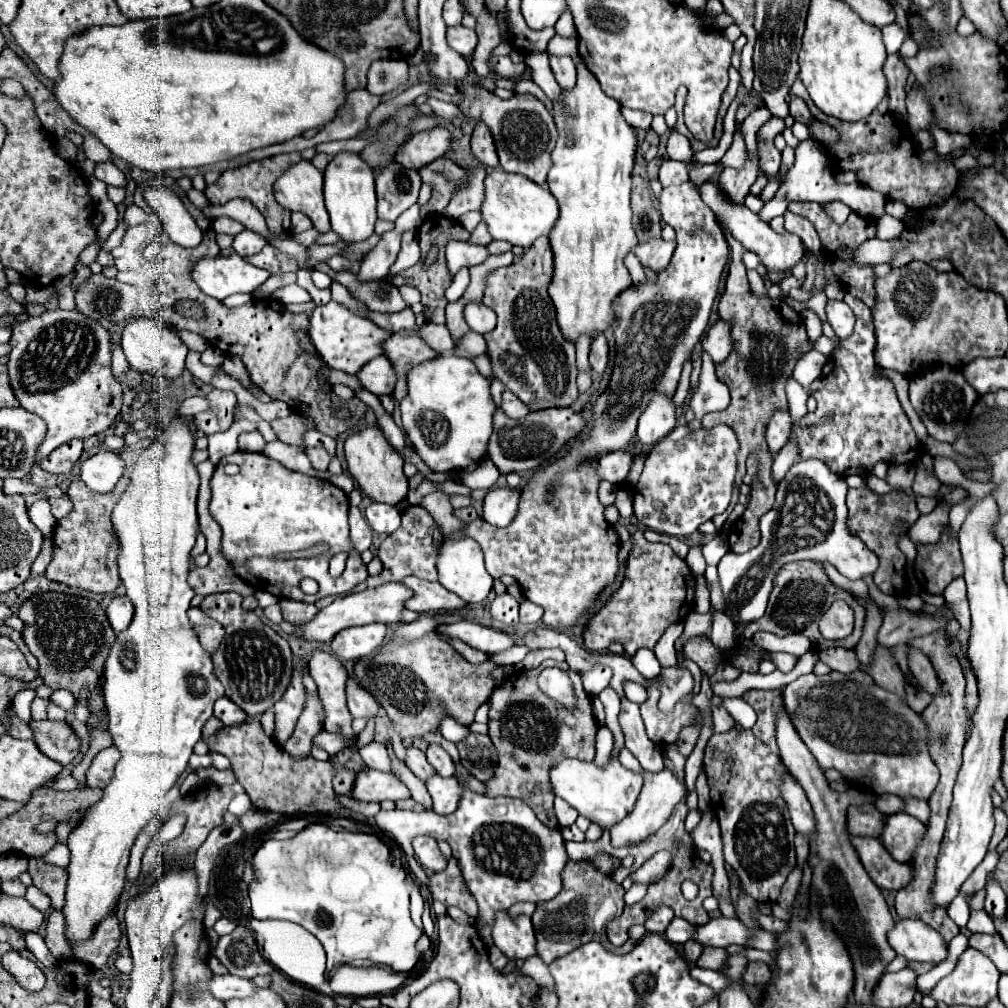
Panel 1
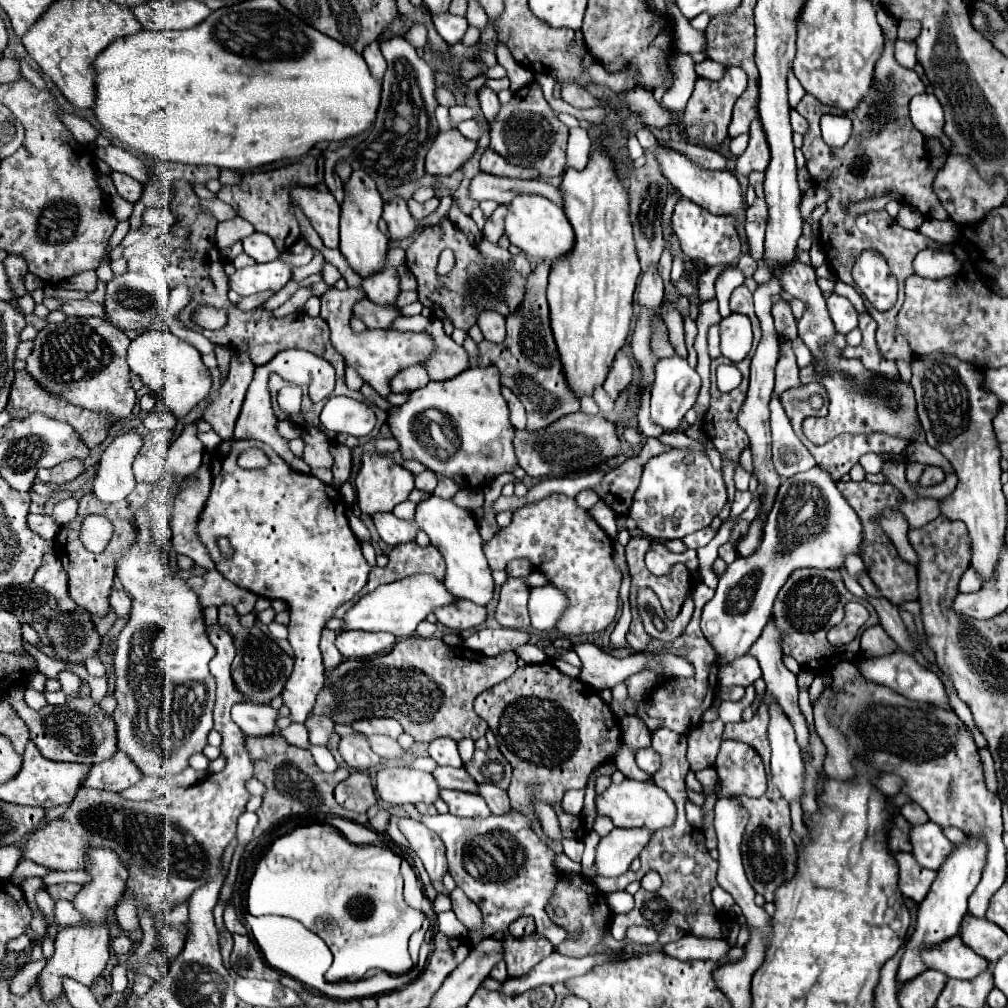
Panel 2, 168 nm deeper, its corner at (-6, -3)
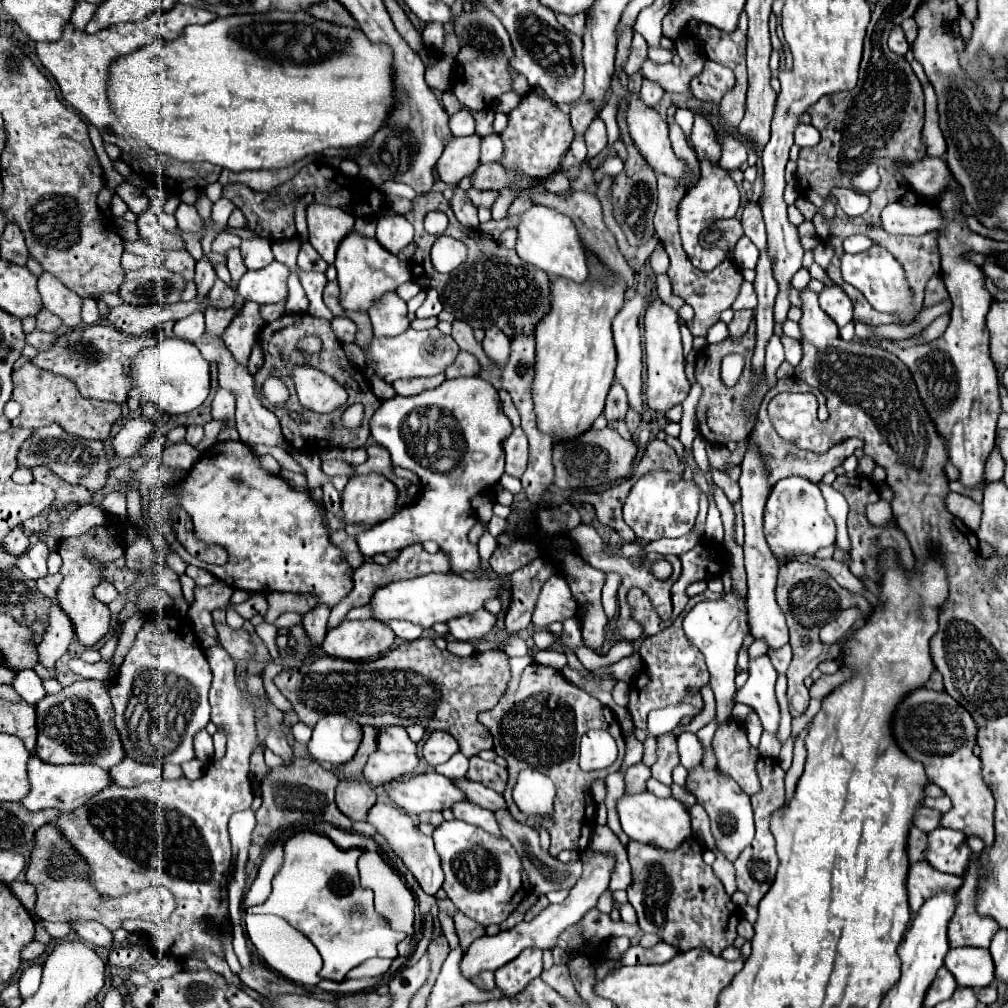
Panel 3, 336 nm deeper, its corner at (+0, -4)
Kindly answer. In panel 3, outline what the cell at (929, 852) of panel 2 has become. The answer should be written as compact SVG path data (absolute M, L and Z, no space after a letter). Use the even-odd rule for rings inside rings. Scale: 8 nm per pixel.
M936 827L928 833L926 861L942 873L962 875L970 859L966 837L960 831Z

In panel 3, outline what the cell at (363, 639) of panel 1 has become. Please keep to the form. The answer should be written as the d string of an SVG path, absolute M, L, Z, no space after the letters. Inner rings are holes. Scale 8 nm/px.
M376 619L342 621L338 627L328 631L322 649L330 657L350 661L378 659L392 649L394 639L394 631L384 623L376 623Z

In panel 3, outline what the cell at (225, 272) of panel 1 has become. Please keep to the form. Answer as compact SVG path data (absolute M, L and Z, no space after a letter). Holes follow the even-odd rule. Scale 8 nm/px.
M272 261L270 265L258 269L258 271L246 271L236 287L236 295L244 301L256 301L256 303L278 303L286 297L288 269Z

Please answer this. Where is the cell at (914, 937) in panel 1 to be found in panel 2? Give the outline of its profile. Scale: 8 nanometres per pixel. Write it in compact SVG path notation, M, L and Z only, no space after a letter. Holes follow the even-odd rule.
M954 936L942 942L940 946L934 946L934 950L932 948L922 950L922 958L926 966L940 970L950 978L958 978L958 980L976 978L978 974L986 972L990 966L986 958L974 954L974 950L964 946L960 936Z

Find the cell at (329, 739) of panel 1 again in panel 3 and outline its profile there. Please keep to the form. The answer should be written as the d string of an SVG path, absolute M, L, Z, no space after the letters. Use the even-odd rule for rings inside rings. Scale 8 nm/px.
M374 751L374 753L370 753L368 763L364 767L364 777L372 785L382 785L382 783L388 783L400 775L414 773L416 765L418 765L416 755Z

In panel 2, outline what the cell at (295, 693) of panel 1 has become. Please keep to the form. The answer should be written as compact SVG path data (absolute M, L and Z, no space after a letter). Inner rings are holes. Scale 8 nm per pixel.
M224 440L220 446L212 452L212 490L206 500L204 510L198 516L196 522L196 534L200 542L206 546L212 562L216 564L216 570L230 582L234 582L240 588L246 588L254 592L256 596L264 598L280 598L290 608L290 624L288 624L288 642L294 650L294 670L284 686L284 702L290 710L292 722L306 722L308 712L314 706L316 694L320 692L324 684L324 664L322 654L318 648L320 632L326 626L326 622L334 616L336 608L340 608L344 602L352 600L368 582L370 566L362 556L360 542L352 534L346 518L346 504L342 500L342 494L322 480L314 478L312 474L300 474L294 472L270 446L258 440ZM256 446L264 450L264 454L270 458L270 464L262 470L242 470L236 464L236 458L242 450ZM226 536L234 548L232 560L226 560L220 556L216 538Z

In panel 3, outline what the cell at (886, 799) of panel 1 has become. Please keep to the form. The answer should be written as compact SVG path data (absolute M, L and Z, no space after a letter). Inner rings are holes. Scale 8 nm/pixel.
M920 807L920 809L914 813L912 823L914 823L920 831L928 833L928 831L932 831L932 829L936 829L936 827L940 825L940 813L938 813L938 811L934 811L934 809Z

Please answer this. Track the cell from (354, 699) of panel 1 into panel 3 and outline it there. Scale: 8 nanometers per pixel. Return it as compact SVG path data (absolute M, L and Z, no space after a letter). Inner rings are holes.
M380 727L376 733L376 745L380 751L404 751L404 753L416 753L416 743L410 741L404 727Z

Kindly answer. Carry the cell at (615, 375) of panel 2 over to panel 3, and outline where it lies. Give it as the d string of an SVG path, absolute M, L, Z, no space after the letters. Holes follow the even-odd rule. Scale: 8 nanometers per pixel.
M614 379L608 397L606 397L606 407L604 407L604 415L608 421L612 419L624 419L628 409L628 399L626 399L626 391L624 387L620 387L620 383Z

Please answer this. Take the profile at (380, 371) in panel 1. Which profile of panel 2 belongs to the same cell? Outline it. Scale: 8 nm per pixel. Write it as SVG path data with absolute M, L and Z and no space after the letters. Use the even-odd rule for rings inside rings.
M412 366L412 368L398 372L392 378L390 388L392 388L392 392L412 392L412 390L426 386L428 382L430 382L430 376L426 374L426 370L422 366Z

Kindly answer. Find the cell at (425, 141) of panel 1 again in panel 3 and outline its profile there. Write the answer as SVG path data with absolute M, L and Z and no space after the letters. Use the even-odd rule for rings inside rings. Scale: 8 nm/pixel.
M452 137L448 139L438 163L436 173L444 183L460 183L466 175L474 173L480 165L480 137Z

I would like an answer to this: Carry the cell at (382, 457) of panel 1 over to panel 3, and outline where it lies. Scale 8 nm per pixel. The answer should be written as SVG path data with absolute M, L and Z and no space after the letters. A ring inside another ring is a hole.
M380 473L358 475L342 491L342 511L348 523L380 523L392 517L398 489Z

